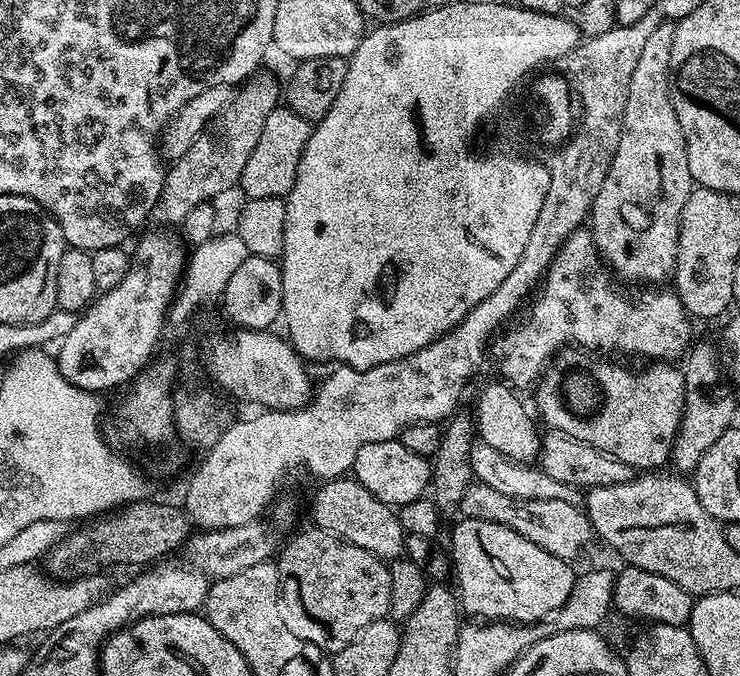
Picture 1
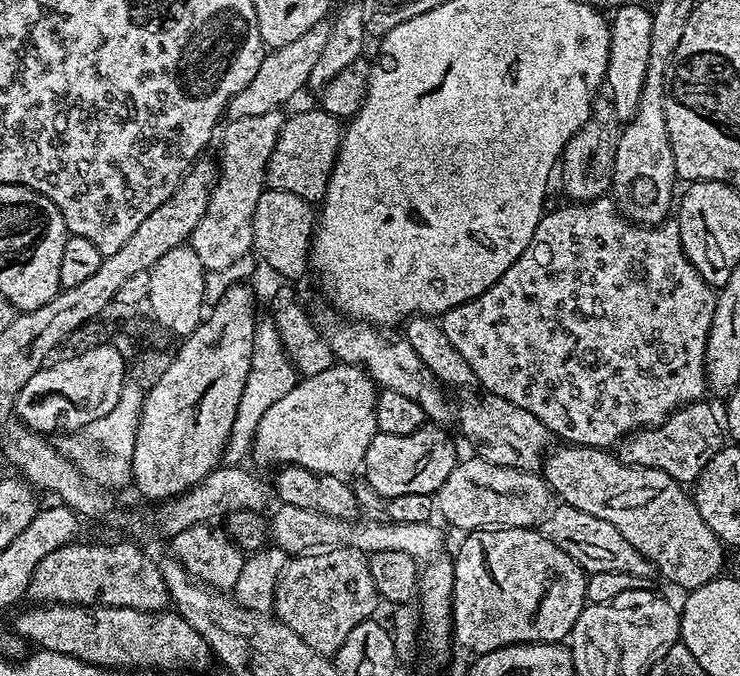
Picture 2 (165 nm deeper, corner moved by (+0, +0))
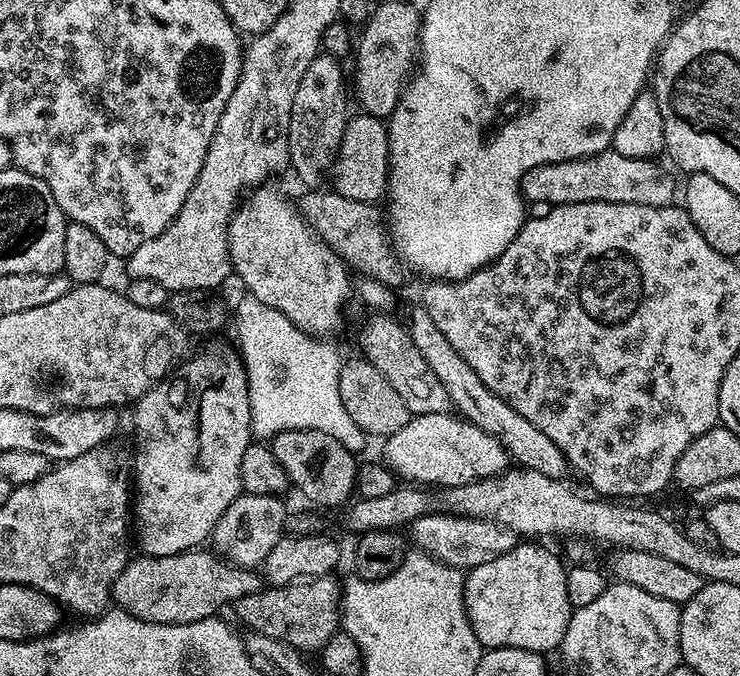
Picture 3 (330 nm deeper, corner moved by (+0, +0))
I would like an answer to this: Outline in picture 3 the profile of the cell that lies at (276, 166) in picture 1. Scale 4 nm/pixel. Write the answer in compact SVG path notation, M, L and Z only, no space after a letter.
M367 114L354 115L347 121L344 133L341 136L341 142L336 150L335 163L330 173L331 187L342 198L354 198L354 202L366 202L367 204L376 204L385 199L388 190L388 126L379 116L370 116Z

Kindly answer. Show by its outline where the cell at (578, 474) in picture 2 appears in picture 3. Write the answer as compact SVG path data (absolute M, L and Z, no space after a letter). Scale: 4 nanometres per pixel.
M416 306L412 317L406 320L406 327L414 346L418 346L418 354L426 358L426 366L430 366L430 370L434 370L442 386L446 386L448 399L459 415L474 426L489 432L508 451L509 457L519 467L546 474L546 478L555 480L564 480L569 475L570 469L562 450L558 450L558 446L554 446L554 442L550 442L550 438L546 438L546 434L542 434L538 426L534 426L527 418L522 418L518 410L511 408L502 398L498 398L498 394L494 394L484 385L482 378L474 374L470 362L466 362L466 358L462 358L458 350L450 346L446 334L442 334L442 330L434 326L434 318L426 314L424 307Z

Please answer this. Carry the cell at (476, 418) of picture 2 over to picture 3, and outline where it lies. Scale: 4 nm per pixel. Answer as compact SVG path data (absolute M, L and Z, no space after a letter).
M372 314L361 326L360 348L364 351L361 352L363 359L369 360L385 376L386 382L390 382L390 386L398 390L402 402L406 402L412 416L449 411L450 401L446 386L442 386L434 370L426 366L426 358L418 354L418 346L414 346L407 327L401 321L399 324L394 317L392 314Z

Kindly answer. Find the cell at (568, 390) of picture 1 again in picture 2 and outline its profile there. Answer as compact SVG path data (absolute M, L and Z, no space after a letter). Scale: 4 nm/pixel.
M708 402L685 404L669 416L665 424L656 428L642 428L631 433L619 445L618 459L633 468L653 468L662 470L680 484L691 485L702 474L706 462L718 454L722 446L722 420L716 417L714 409Z

